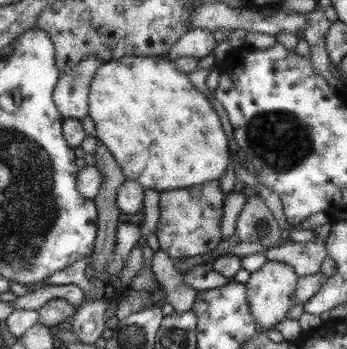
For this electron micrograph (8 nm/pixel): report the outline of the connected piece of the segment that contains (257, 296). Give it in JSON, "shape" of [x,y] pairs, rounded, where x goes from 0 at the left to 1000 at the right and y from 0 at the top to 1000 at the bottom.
{"shape":[[[764,748],[744,774],[720,779],[715,802],[700,814],[709,825],[715,891],[758,951],[781,946],[821,905],[833,908],[827,888],[856,871],[847,831],[859,802],[862,791],[847,782],[847,765],[816,751]]]}

